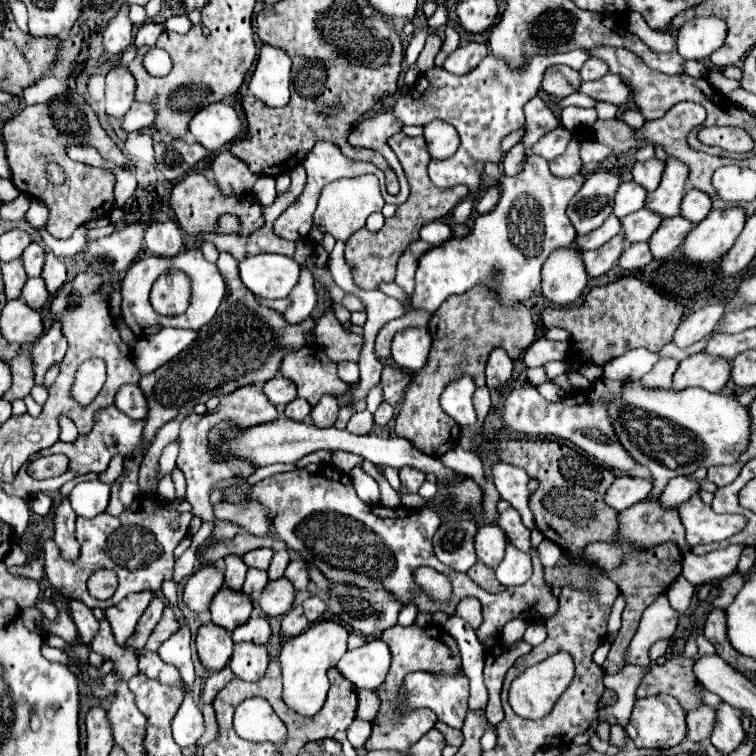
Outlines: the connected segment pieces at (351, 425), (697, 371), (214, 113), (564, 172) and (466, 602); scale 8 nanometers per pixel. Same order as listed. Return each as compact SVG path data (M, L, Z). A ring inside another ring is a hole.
M369 410L353 414L351 420L347 422L347 430L351 434L369 434L371 428L373 428L373 416L371 416Z
M697 352L681 360L673 376L673 388L683 390L689 386L699 386L711 392L719 392L729 380L731 380L729 360L719 360L719 356L707 356L707 352Z
M215 102L207 108L201 108L191 118L189 132L201 146L205 146L209 152L215 152L241 134L241 118L235 114L233 106Z
M581 128L577 132L573 132L573 134L577 134L577 136L573 136L573 140L571 140L569 148L565 150L565 154L559 156L559 158L555 158L551 162L553 164L553 174L557 178L571 178L571 176L577 174L577 170L581 166L581 158L579 158L579 142L581 142L581 136L579 134L587 134L587 130Z
M463 598L463 602L459 602L459 606L457 606L457 614L463 620L467 620L473 630L477 630L479 624L483 622L481 620L481 604L475 598Z

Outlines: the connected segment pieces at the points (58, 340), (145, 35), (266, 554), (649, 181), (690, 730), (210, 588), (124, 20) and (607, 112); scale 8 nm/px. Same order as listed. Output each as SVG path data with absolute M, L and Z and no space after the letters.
M59 320L53 322L53 326L33 344L31 350L31 360L35 364L35 384L43 385L45 380L45 372L53 362L63 360L67 352L67 340L61 332L61 324Z
M153 20L141 24L141 28L137 30L137 36L135 36L135 46L141 46L141 44L153 46L163 30L165 30L165 26L159 22L153 22Z
M257 548L257 550L251 550L251 552L247 552L243 556L247 566L259 568L259 570L267 570L271 558L273 558L273 550L271 548Z
M651 158L651 160L645 160L645 162L635 162L635 166L631 170L633 180L639 182L643 188L647 188L651 192L651 190L655 190L659 186L663 166L665 164L661 160L657 160L657 158Z
M701 704L699 708L687 712L687 736L693 742L701 742L711 736L715 722L715 710L707 704Z
M201 566L193 576L189 576L183 600L193 612L207 612L213 596L223 588L223 572L215 566Z
M127 6L119 10L119 14L107 24L103 32L103 46L105 52L111 56L123 54L133 44L133 24L127 16Z
M599 102L597 104L597 112L599 112L599 118L601 120L611 120L617 116L617 106L615 104L609 104L609 102Z

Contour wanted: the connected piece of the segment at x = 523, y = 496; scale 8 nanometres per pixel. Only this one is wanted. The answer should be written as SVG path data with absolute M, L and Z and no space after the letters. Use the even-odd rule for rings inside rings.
M499 462L493 468L493 484L497 486L499 494L503 500L507 500L523 518L523 524L533 530L535 522L533 514L529 508L529 496L531 490L527 488L529 484L529 476L527 472L523 472L523 468Z

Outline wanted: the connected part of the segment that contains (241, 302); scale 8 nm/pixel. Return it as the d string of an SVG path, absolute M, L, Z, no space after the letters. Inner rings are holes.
M219 254L217 268L225 280L225 298L219 306L219 312L199 330L197 340L189 348L139 380L149 402L149 414L143 432L145 440L153 440L155 432L165 422L189 412L199 402L207 402L211 396L221 396L245 384L263 384L275 378L279 374L283 356L307 346L307 336L315 328L313 318L307 318L299 324L289 324L283 314L259 304L255 294L243 288L237 260L233 260L231 254ZM213 360L221 360L223 366L213 368Z

